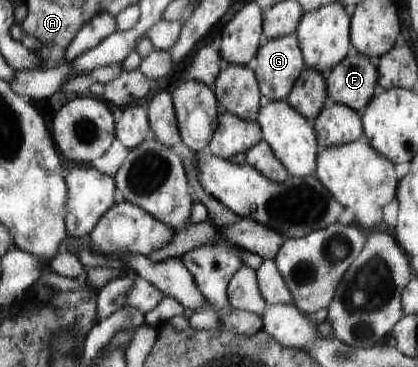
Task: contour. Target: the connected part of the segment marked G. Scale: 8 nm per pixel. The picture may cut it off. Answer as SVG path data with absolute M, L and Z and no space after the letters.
M297 35L263 40L253 59L252 70L265 102L287 101L305 68Z

